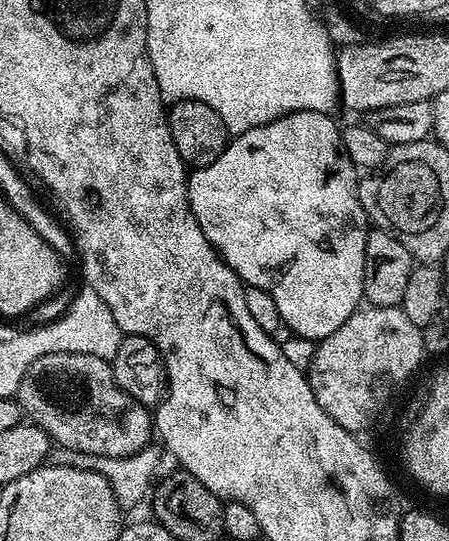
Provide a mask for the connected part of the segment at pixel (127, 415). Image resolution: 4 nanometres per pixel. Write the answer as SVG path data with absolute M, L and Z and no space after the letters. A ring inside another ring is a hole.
M57 352L32 362L16 399L23 413L63 448L120 459L136 454L152 440L151 409L120 390L111 361L92 354ZM70 408L75 421L70 420Z

